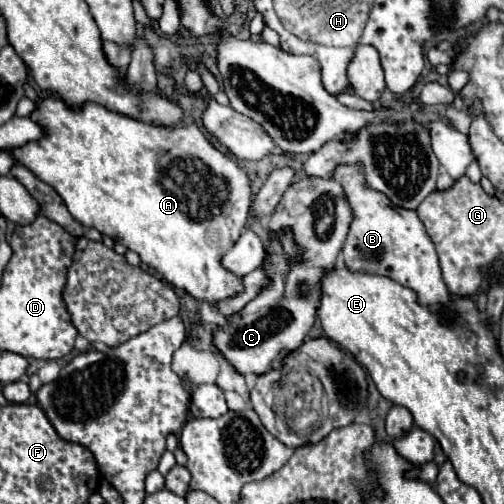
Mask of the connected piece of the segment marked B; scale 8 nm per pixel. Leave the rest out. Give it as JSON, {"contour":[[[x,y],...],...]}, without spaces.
{"contour":[[[337,165],[331,179],[343,185],[353,211],[349,235],[341,251],[345,267],[353,269],[353,273],[377,273],[391,277],[393,281],[413,289],[423,305],[449,301],[449,291],[441,277],[437,251],[433,249],[433,241],[429,241],[417,211],[405,209],[405,215],[409,213],[409,219],[405,219],[401,209],[393,209],[393,203],[389,197],[385,197],[385,193],[377,193],[365,185],[365,173],[361,173],[357,165]]]}

